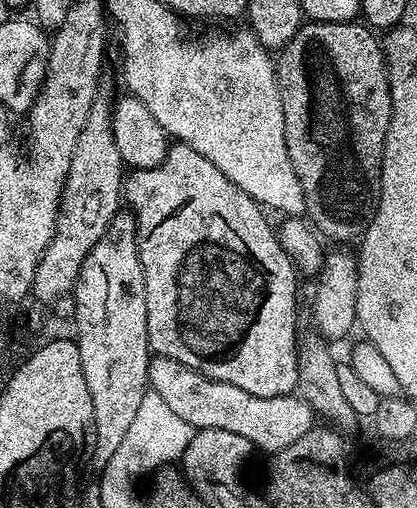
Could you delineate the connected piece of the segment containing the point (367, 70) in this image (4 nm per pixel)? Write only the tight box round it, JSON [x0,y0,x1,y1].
[277,20,391,244]

